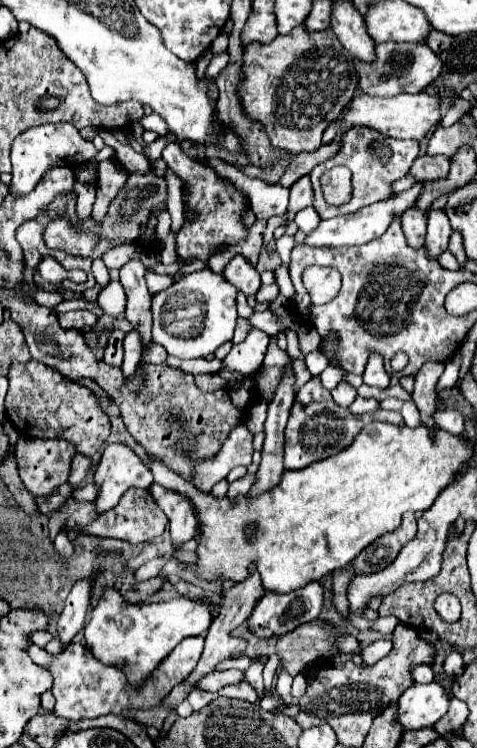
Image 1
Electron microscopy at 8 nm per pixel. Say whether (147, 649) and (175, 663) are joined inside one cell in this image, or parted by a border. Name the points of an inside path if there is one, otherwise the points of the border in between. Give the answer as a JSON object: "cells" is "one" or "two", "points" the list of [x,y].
{"cells":"two","points":[[132,686],[141,686],[144,680],[150,679],[152,672],[183,642],[183,639],[203,635]]}

